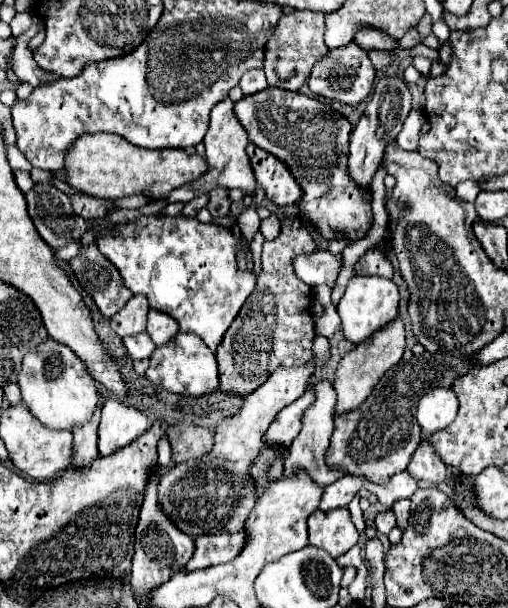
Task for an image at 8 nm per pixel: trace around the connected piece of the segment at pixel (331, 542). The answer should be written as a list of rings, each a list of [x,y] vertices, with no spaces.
[[[348,508],[312,512],[308,518],[308,544],[324,548],[332,558],[346,554],[358,542]]]

